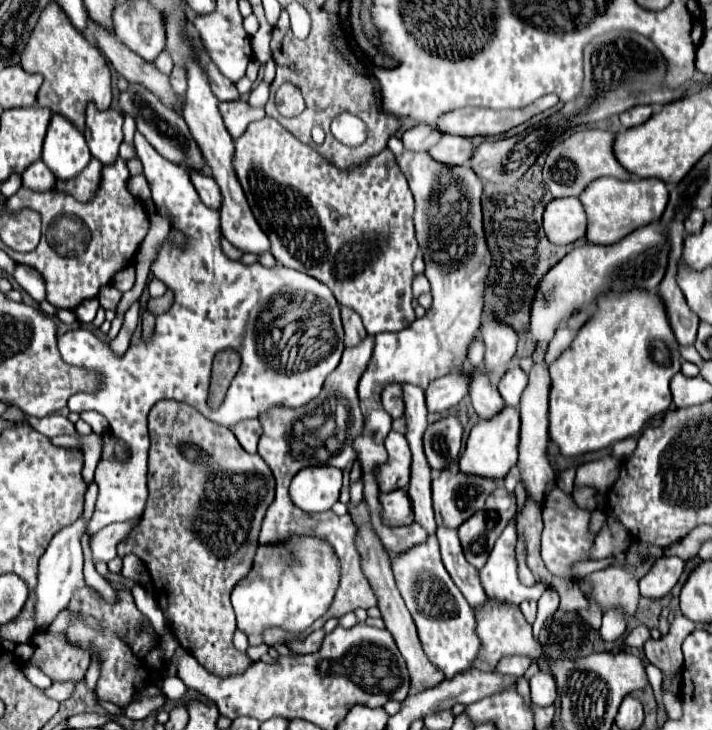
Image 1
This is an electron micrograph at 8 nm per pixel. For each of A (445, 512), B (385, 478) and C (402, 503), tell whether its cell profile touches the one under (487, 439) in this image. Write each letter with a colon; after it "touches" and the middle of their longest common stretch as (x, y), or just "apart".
A: touches (478, 474)
B: apart
C: apart

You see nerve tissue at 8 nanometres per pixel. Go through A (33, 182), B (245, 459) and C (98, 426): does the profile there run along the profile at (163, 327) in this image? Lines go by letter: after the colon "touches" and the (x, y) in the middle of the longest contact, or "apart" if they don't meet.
A: apart
B: touches (150, 441)
C: touches (99, 413)

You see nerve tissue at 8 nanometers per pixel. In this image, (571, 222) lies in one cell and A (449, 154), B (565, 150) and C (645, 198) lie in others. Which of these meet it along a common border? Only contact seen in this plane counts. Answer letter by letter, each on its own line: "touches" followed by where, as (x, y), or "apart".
A: apart
B: touches (566, 196)
C: touches (585, 215)

